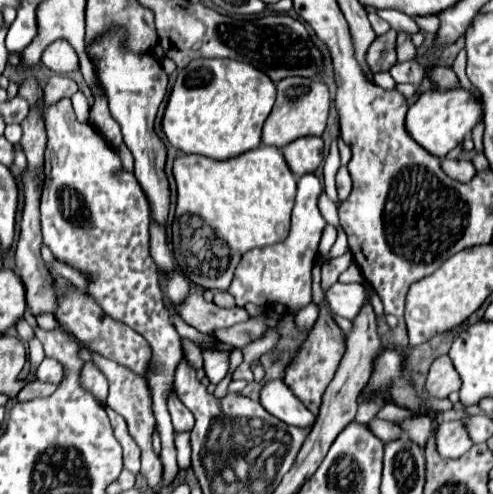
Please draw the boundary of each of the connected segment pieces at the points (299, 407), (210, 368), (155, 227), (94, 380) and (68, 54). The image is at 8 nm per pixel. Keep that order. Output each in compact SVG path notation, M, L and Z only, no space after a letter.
M270 381L264 385L260 395L262 407L278 417L280 421L294 425L294 427L312 427L316 423L316 415L312 415L304 403L292 397L292 391L284 387L282 381Z
M202 349L204 351L204 371L210 383L218 385L226 373L228 373L228 351L216 351L216 349Z
M150 221L150 255L160 271L172 271L176 267L174 257L166 243L166 233L160 223Z
M86 363L84 365L84 387L88 387L88 391L96 393L96 397L106 403L106 395L108 395L108 381L104 377L104 373L94 365L94 363Z
M58 39L56 43L50 43L42 55L42 63L50 67L56 73L70 73L80 69L80 59L70 43L64 43L64 39Z

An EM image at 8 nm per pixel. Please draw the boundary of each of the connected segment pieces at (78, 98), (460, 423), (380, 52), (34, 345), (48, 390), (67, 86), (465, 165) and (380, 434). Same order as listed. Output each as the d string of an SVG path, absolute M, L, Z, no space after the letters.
M78 91L74 97L72 97L72 103L74 103L74 111L76 111L76 117L78 121L88 121L88 113L90 113L90 105L88 105L88 99L82 91Z
M464 419L442 423L438 429L438 435L436 435L436 443L438 443L440 455L444 455L448 459L456 459L456 457L464 455L474 445L466 431Z
M390 29L372 41L368 47L368 53L366 53L366 65L368 65L370 73L390 71L390 67L397 62L396 40L396 31Z
M32 337L32 339L28 341L28 359L30 359L32 369L36 369L36 367L42 363L42 359L44 359L42 343L40 343L36 337Z
M34 381L34 383L28 383L20 393L18 393L18 401L30 401L30 399L36 399L36 397L48 397L56 391L56 385L54 383L42 383L42 381Z
M54 75L49 79L48 85L44 87L44 93L42 93L42 103L44 103L44 107L50 107L50 105L58 103L60 99L74 95L76 91L78 91L76 81L68 77Z
M442 159L440 167L442 167L442 171L444 171L448 177L452 177L452 179L456 179L456 181L462 181L462 183L470 181L472 175L476 173L474 165L472 165L470 161L464 161L464 159Z
M372 419L368 423L370 433L374 433L378 439L382 439L382 443L388 443L396 437L400 437L400 427L392 421L382 421L382 419Z

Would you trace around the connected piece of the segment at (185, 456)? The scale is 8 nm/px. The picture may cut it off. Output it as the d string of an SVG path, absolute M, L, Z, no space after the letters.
M176 433L174 443L178 449L178 467L188 469L190 467L190 433Z

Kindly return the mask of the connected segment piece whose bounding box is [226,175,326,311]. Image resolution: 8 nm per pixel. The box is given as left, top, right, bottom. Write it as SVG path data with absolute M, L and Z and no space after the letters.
M304 175L298 179L298 195L292 211L292 227L284 241L262 247L262 249L250 249L242 255L242 261L238 263L234 271L234 279L230 287L226 289L234 299L238 307L244 307L246 303L254 303L260 307L270 307L272 303L282 303L290 311L302 309L308 303L312 303L312 267L318 253L318 243L322 237L322 231L326 227L324 217L318 209L318 195L322 191L322 183L316 175Z

